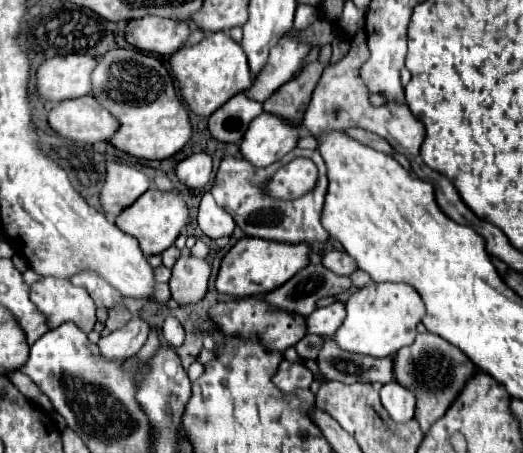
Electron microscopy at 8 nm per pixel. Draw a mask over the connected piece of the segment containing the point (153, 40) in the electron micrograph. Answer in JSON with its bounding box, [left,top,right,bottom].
[125,16,191,56]

